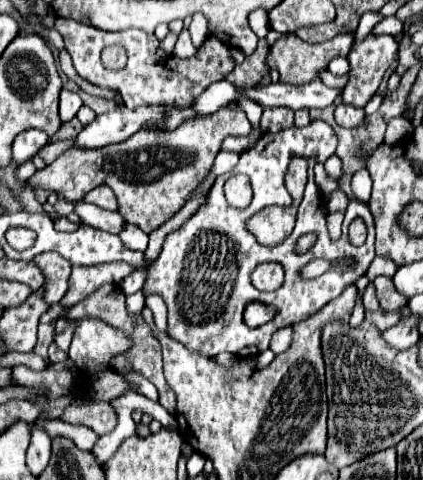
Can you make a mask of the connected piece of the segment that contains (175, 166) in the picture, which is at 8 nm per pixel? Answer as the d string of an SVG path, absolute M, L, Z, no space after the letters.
M240 107L222 109L222 113L214 113L214 117L186 119L174 131L142 131L118 145L100 149L70 147L44 171L36 171L28 183L32 187L56 191L66 201L82 201L88 191L108 185L118 197L120 215L144 233L152 233L176 215L192 197L196 187L208 177L222 141L228 135L242 137L250 131L252 127Z

